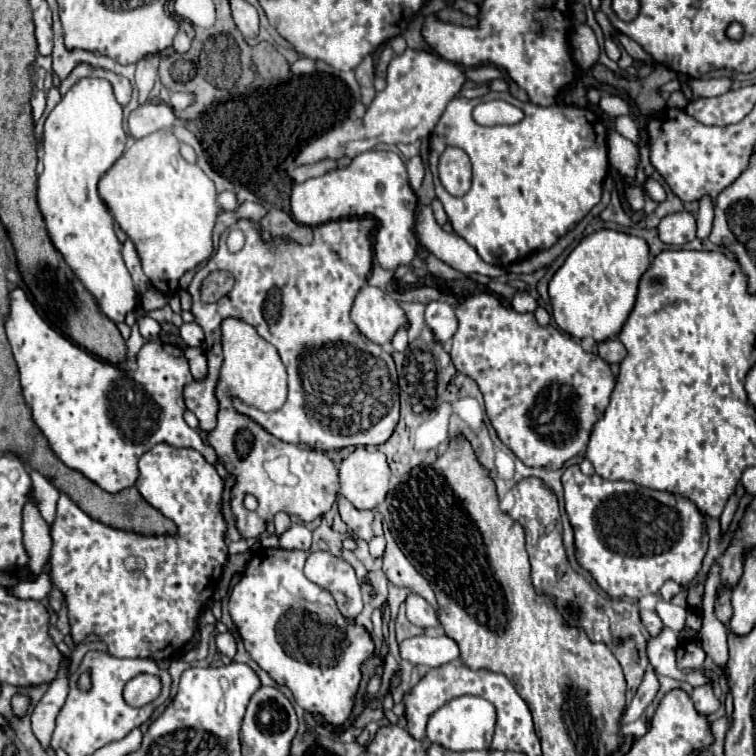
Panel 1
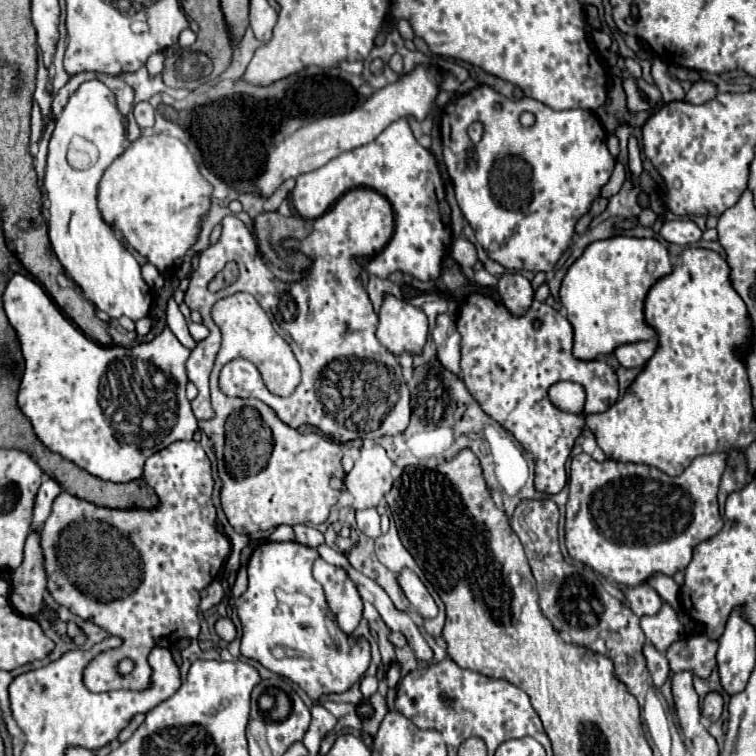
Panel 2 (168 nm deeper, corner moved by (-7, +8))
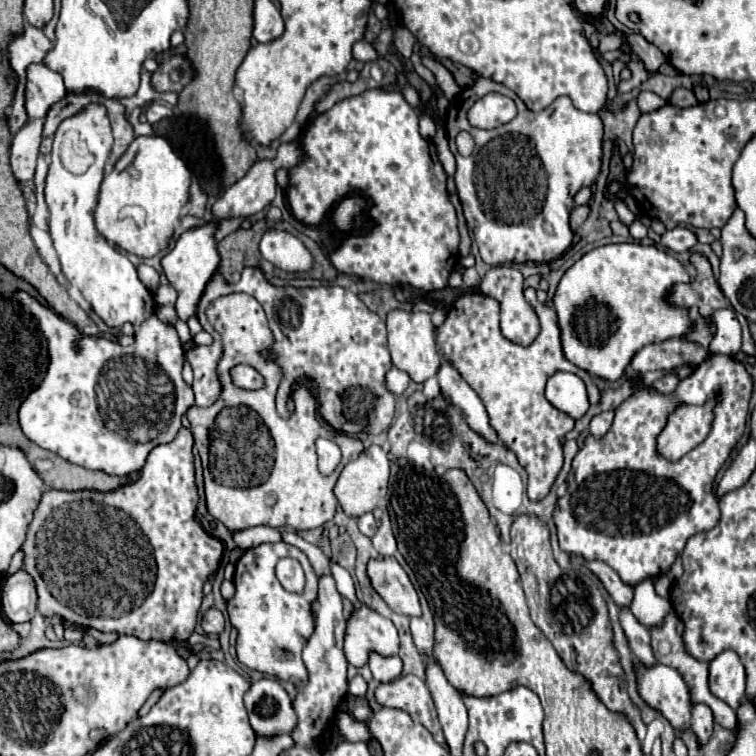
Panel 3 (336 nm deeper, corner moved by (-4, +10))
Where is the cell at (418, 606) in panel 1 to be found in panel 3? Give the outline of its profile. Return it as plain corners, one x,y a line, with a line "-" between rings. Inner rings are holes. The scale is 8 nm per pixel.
384,557
380,561
368,563
368,577
378,595
386,601
386,605
402,615
420,617
422,607
418,601
418,593
410,583
406,571
394,557

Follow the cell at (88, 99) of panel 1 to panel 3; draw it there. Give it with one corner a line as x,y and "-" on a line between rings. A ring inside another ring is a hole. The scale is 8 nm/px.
90,103
74,117
64,119
54,135
44,195
50,209
50,235
62,273
70,285
80,289
84,299
108,327
122,327
124,323
140,325
146,321
154,313
156,303
152,293
138,279
136,267
120,251
110,247
94,225
98,187
104,177
112,143
114,137
104,105

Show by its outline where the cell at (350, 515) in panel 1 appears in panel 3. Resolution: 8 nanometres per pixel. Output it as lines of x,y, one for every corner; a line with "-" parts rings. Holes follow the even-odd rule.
364,513
358,517
358,529
366,535
366,537
372,537
376,533
376,519
372,513

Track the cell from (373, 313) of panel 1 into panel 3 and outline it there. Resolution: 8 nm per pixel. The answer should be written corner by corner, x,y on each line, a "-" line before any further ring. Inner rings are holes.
392,309
386,317
386,329
388,329
388,351
390,351
394,367
406,371
410,379
416,383
426,381
438,371
442,361
436,351
434,325
428,313
406,313
402,309

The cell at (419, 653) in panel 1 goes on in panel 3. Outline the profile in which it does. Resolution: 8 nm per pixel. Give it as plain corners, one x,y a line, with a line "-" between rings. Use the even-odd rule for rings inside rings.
362,607
356,609
348,619
344,655
354,667
366,663
368,651
378,651
380,655
398,653
398,633
390,619
380,617
376,611

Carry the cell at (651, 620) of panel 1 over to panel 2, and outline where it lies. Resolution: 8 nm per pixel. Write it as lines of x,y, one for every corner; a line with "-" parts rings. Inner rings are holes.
647,583
637,585
637,587
627,587
627,585
619,585
619,589
623,591
625,599
629,601
629,607
635,615
653,615
653,611
661,609
663,599
657,595
657,591
653,591

